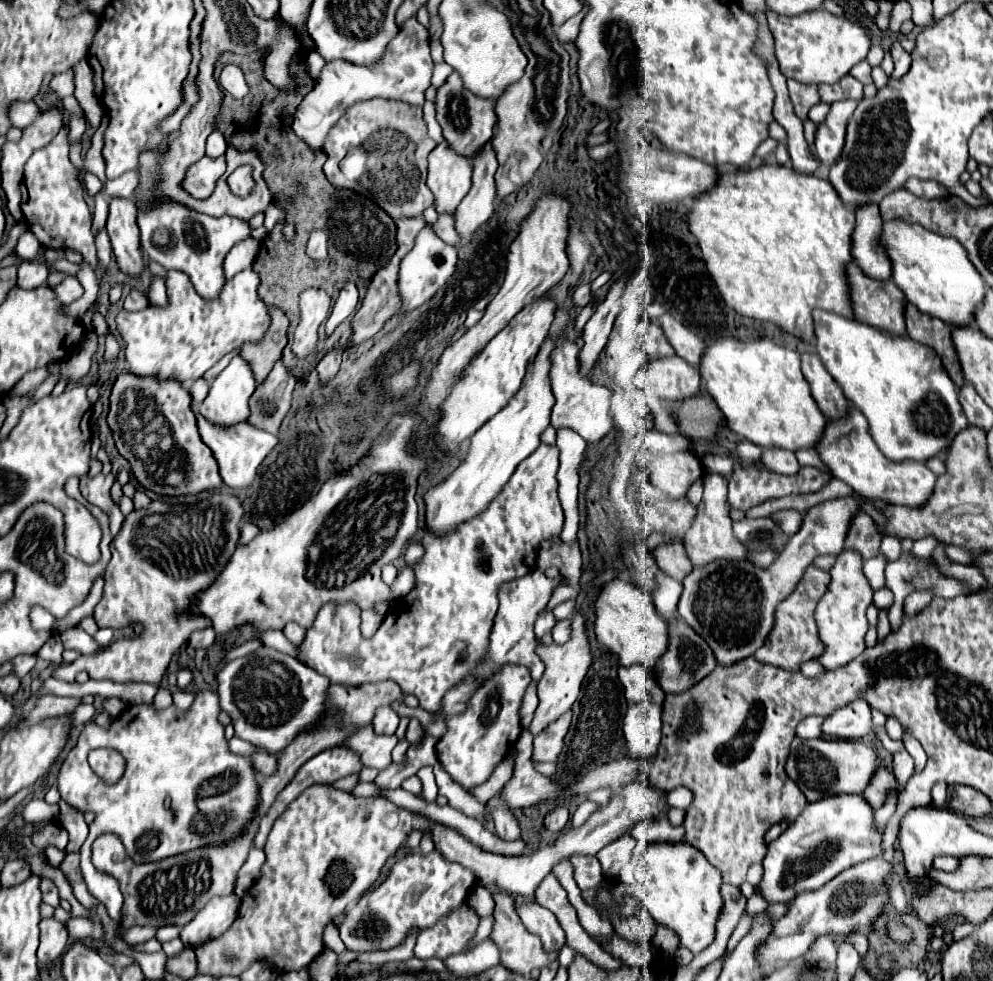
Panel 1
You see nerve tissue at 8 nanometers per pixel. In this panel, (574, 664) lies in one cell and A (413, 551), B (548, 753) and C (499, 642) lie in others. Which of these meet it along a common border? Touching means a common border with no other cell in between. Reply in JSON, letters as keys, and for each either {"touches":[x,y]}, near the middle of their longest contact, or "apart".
{"A":"apart","B":{"touches":[551,722]},"C":{"touches":[539,659]}}

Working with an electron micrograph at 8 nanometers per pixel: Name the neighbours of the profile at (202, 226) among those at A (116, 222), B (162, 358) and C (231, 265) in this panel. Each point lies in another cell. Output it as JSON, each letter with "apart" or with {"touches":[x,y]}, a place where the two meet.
{"A":{"touches":[140,237]},"B":{"touches":[195,288]},"C":{"touches":[227,254]}}

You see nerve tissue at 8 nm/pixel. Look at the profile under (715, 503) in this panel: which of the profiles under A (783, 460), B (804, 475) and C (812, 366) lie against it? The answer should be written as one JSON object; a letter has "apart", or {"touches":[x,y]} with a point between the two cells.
{"A":"apart","B":{"touches":[727,494]},"C":"apart"}

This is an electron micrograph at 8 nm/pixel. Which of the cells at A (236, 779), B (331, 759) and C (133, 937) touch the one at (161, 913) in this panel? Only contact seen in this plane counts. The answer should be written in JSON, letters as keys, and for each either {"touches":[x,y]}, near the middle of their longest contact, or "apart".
{"A":{"touches":[146,861]},"B":{"touches":[255,834]},"C":{"touches":[139,926]}}

